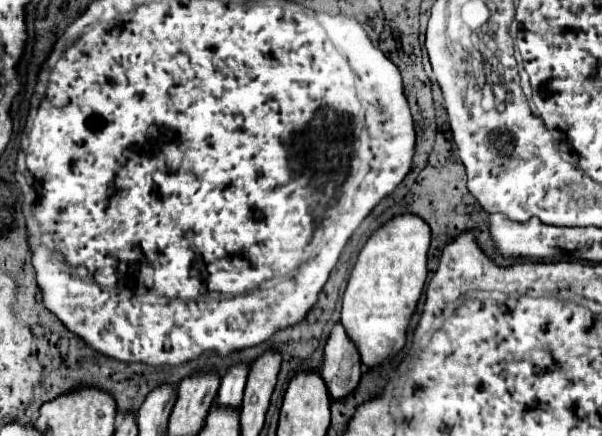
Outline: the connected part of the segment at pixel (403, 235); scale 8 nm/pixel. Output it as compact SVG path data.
M401 215L377 229L357 257L343 295L341 325L369 369L387 365L407 343L407 327L427 277L429 243L429 225L421 217Z

